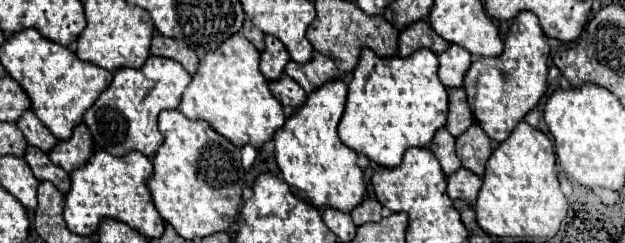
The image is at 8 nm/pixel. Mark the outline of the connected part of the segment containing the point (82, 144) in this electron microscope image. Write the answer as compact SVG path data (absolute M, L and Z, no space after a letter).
M80 123L78 127L74 127L72 137L58 141L52 151L48 153L50 161L58 167L62 167L64 171L72 171L76 167L80 167L82 163L86 163L86 159L90 157L94 145L92 145L92 135L88 131L88 127L84 127L84 123Z

